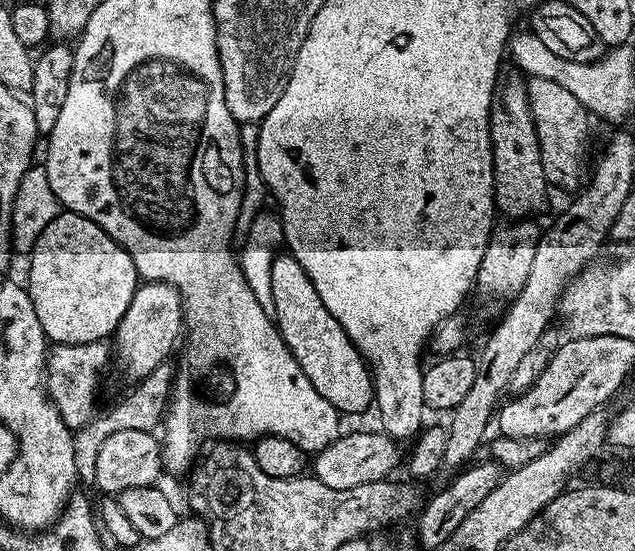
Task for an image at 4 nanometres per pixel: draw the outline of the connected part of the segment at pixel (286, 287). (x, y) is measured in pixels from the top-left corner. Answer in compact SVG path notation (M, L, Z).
M291 253L277 254L272 260L270 297L270 311L277 332L288 346L294 362L302 365L302 373L310 377L310 385L314 385L314 389L318 389L318 393L322 393L322 397L326 397L326 401L330 401L330 405L334 405L334 409L345 416L360 415L367 407L369 410L374 403L369 364L352 344L351 337L342 329L342 325L338 325L334 313L322 305L318 289L314 289L306 269L298 265Z

